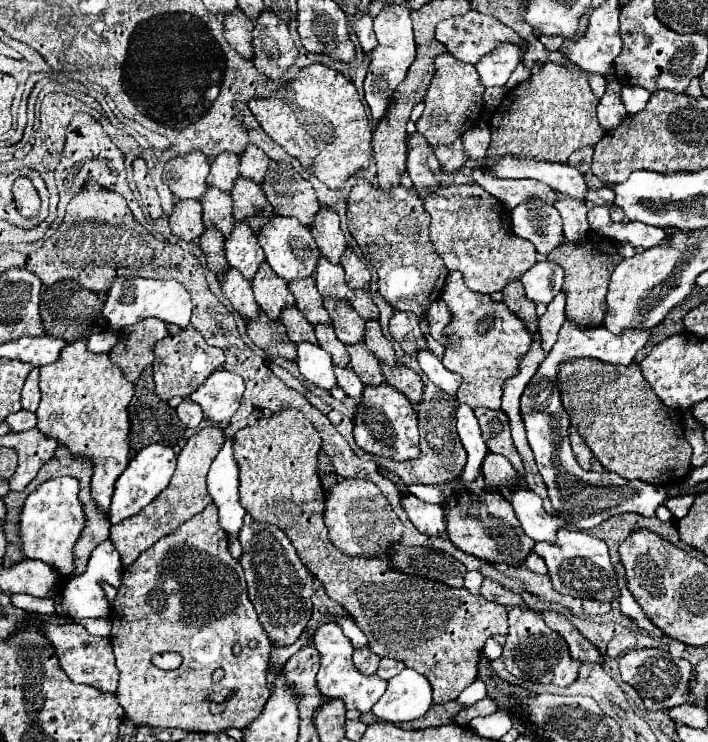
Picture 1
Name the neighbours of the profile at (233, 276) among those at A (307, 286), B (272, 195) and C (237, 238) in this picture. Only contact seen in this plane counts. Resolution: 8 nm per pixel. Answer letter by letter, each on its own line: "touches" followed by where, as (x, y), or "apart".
A: apart
B: apart
C: touches (241, 274)

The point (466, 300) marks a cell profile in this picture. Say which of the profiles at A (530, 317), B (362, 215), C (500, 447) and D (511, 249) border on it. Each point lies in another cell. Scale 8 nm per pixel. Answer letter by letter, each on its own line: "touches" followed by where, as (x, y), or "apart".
A: touches (517, 316)
B: touches (444, 284)
C: touches (487, 407)
D: touches (467, 286)

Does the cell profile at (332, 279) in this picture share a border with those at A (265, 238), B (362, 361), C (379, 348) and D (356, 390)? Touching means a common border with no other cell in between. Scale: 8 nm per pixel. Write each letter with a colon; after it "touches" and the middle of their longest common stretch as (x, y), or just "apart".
A: touches (316, 266)
B: apart
C: apart
D: apart

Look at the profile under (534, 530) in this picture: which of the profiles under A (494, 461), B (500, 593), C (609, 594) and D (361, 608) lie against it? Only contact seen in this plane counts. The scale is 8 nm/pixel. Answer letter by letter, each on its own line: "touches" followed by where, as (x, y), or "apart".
A: touches (513, 487)
B: apart
C: touches (555, 539)
D: apart

